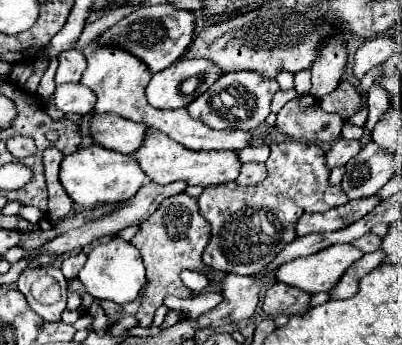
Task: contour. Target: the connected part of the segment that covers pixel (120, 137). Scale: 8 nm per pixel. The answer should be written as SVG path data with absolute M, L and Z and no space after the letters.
M92 117L90 135L106 149L134 155L146 139L148 127L124 117Z

